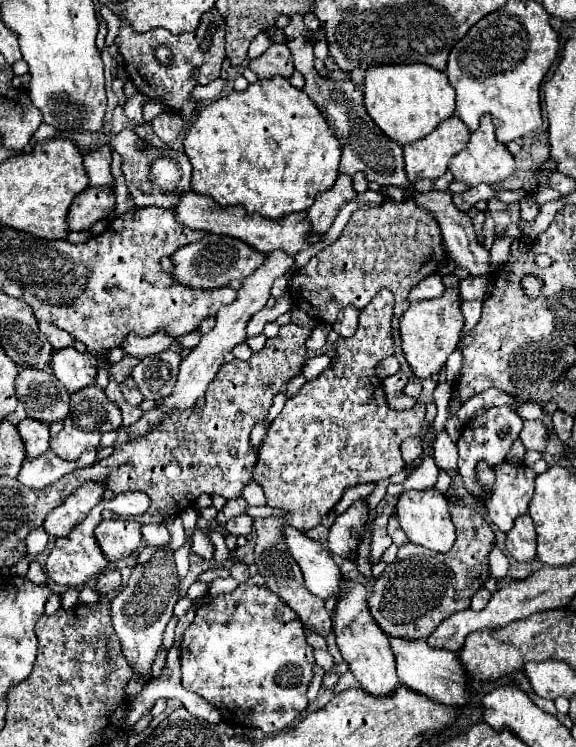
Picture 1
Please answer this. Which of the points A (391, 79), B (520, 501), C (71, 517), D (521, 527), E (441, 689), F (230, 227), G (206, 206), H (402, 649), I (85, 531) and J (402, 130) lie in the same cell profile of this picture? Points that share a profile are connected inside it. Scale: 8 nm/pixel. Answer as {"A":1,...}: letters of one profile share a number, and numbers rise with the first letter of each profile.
{"A":1,"B":2,"C":3,"D":4,"E":5,"F":6,"G":6,"H":5,"I":7,"J":1}

